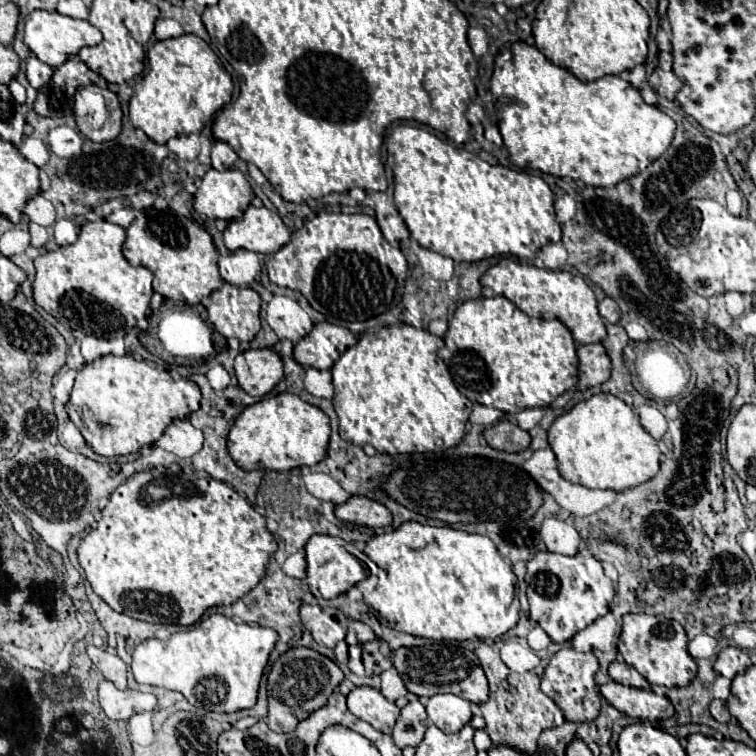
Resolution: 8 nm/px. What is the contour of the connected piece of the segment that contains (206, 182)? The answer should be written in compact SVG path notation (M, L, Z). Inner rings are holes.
M208 169L194 195L194 209L210 219L234 221L244 215L254 193L246 175L238 169Z

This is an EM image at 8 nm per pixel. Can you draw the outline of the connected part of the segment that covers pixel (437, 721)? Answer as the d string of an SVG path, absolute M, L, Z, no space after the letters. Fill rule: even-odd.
M450 693L430 697L426 705L426 713L428 713L428 719L444 733L456 733L472 717L470 703Z

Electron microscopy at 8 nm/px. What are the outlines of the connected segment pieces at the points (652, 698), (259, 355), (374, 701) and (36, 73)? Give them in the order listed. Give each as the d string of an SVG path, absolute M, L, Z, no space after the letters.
M610 681L600 687L600 693L610 705L614 705L620 713L628 717L646 719L650 723L672 717L672 703L668 701L668 697L662 697L654 691L626 687L616 681Z
M272 347L248 349L236 357L234 371L240 387L248 395L262 397L270 393L284 377L284 361Z
M354 687L348 693L346 703L352 715L382 733L392 733L396 719L400 717L400 709L372 687Z
M30 55L26 59L26 77L34 89L40 89L42 85L46 85L52 79L52 73L54 69L44 61L40 61L36 55Z

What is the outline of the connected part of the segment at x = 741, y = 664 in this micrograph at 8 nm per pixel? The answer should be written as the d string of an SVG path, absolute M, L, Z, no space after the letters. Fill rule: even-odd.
M728 645L728 647L724 647L724 649L718 653L718 659L716 659L716 663L714 663L714 671L716 671L718 675L724 675L724 677L732 679L734 675L744 673L750 665L752 665L752 663L750 663L750 657L748 657L742 649Z

